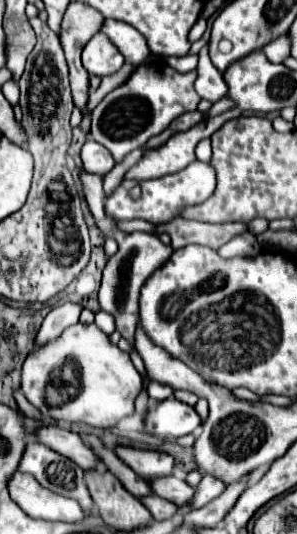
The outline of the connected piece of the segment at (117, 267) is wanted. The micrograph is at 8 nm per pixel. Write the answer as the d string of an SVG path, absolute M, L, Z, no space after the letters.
M113 224L113 238L119 244L119 252L107 260L107 266L103 270L103 282L99 290L99 304L105 312L115 316L117 330L123 338L127 338L133 344L135 324L139 322L139 290L145 284L145 280L161 268L173 254L171 246L165 246L155 234L147 232L121 232L117 224Z

